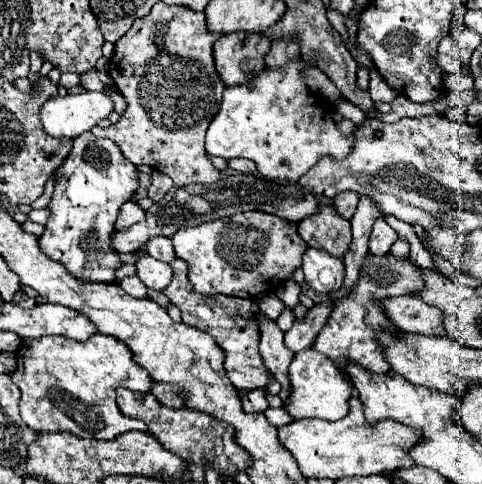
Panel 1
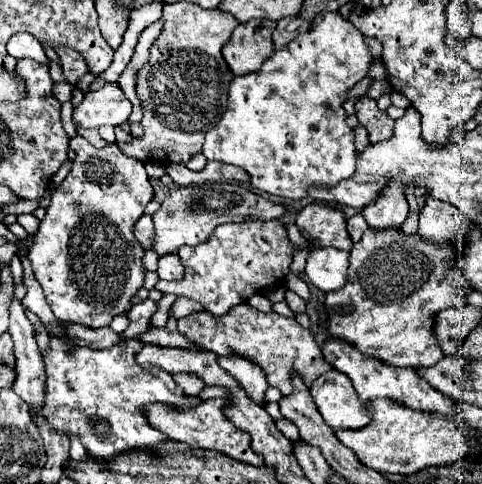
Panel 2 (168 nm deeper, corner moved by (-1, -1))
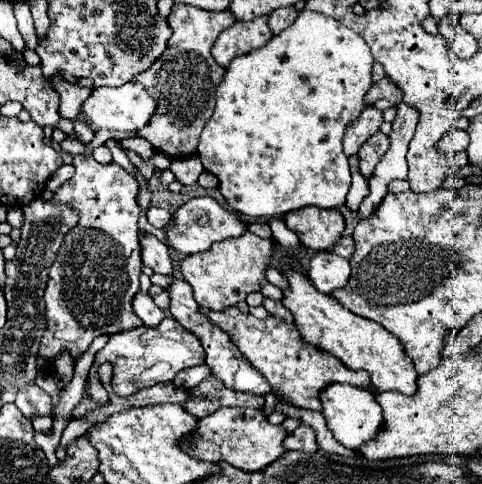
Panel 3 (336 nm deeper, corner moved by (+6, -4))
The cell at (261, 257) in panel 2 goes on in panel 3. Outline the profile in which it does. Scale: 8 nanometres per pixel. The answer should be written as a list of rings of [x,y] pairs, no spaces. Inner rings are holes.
[[[246,231],[236,239],[216,241],[208,251],[186,257],[182,261],[182,275],[192,285],[194,297],[200,307],[208,307],[212,311],[224,311],[226,307],[244,301],[248,293],[260,291],[260,283],[264,281],[264,269],[268,267],[270,255],[272,255],[272,239],[262,239]]]

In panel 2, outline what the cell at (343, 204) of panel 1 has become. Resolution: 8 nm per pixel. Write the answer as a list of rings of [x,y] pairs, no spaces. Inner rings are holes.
[[[357,212],[357,214],[353,214],[353,216],[347,218],[347,232],[351,234],[353,242],[359,242],[359,238],[363,236],[363,232],[365,232],[367,228],[369,228],[369,226],[367,226],[367,222],[365,222],[365,218],[363,218],[361,212]]]

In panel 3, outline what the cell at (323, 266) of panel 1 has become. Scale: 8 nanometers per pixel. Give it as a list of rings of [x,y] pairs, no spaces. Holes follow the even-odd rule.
[[[320,251],[312,257],[308,269],[310,281],[322,293],[332,293],[342,289],[350,277],[350,263],[342,257],[336,257],[330,251]]]

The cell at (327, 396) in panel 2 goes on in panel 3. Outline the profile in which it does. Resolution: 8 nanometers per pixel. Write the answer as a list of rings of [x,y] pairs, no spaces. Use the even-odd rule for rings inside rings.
[[[330,385],[322,391],[322,407],[324,407],[324,419],[328,423],[328,429],[334,433],[336,441],[340,441],[344,447],[356,451],[364,443],[372,441],[380,429],[384,427],[384,415],[382,407],[376,403],[376,397],[366,389],[356,389],[352,385]]]

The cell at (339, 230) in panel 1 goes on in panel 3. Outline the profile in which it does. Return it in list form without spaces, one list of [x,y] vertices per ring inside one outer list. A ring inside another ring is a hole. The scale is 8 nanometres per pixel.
[[[298,209],[284,217],[300,243],[314,251],[328,251],[342,237],[344,217],[338,209]]]

